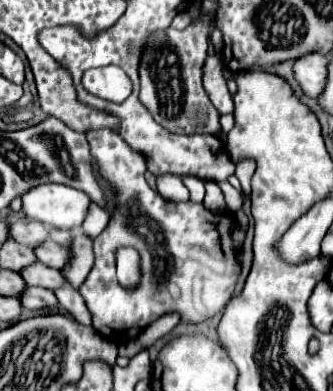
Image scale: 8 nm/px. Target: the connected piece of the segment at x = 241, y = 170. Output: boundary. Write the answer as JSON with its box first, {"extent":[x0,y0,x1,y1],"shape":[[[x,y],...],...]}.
{"extent":[235,160,255,196],"shape":[[[241,160],[241,162],[237,164],[235,176],[239,178],[239,182],[241,182],[241,190],[243,190],[245,196],[251,194],[251,176],[253,176],[253,172],[255,172],[255,164],[253,164],[251,160]]]}

